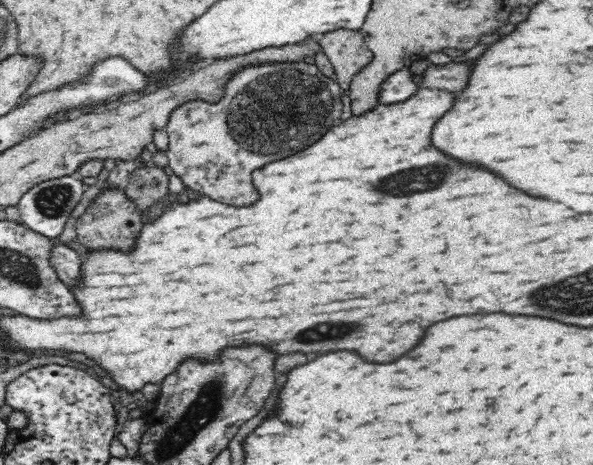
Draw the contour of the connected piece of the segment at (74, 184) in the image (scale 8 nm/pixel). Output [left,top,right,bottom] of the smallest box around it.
[17,176,85,237]

